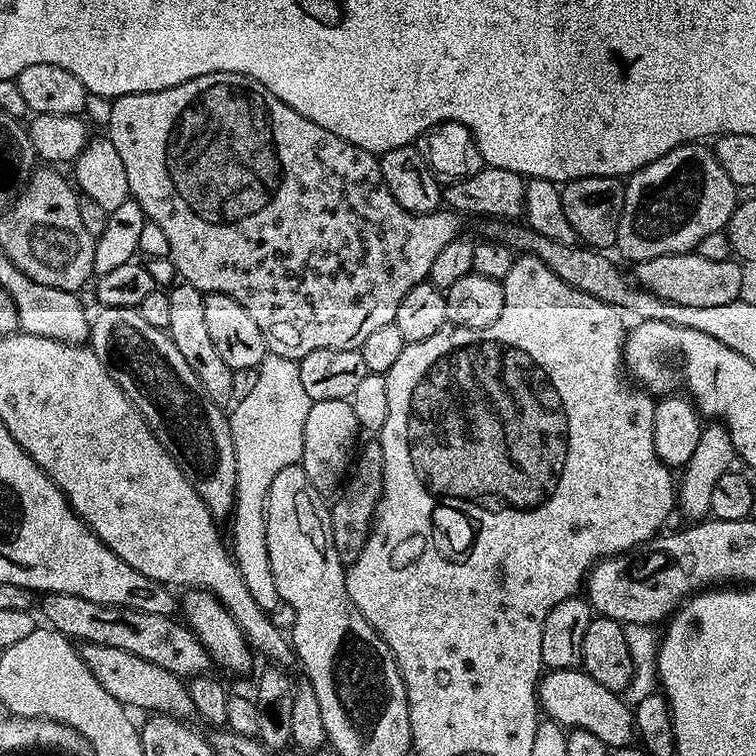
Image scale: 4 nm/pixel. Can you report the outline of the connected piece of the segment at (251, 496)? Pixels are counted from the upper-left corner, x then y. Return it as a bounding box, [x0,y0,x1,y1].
[228,355,314,614]

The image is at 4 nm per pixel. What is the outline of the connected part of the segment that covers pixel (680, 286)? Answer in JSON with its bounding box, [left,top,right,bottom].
[634,251,745,306]

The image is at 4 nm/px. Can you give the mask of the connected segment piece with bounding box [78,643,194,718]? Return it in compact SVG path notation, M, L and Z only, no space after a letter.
M81 643L78 651L86 662L90 674L94 674L98 682L102 682L102 690L106 690L106 694L110 694L110 698L114 698L120 704L132 710L152 708L148 710L177 718L188 718L188 715L193 715L187 683L181 677L170 674L170 670L162 670L162 666L154 666L154 662L138 658L138 654L114 650L112 646Z

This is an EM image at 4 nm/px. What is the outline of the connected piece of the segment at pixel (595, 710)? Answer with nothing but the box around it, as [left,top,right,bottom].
[538,668,636,750]

